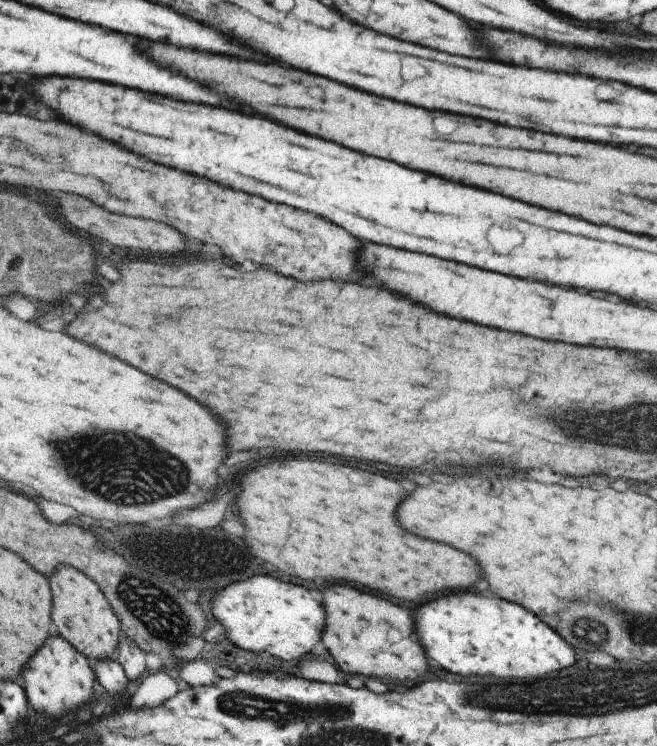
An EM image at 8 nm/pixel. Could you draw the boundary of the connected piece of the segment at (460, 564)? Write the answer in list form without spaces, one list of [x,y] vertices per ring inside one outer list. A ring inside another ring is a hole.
[[[287,458],[259,466],[259,470],[249,470],[243,476],[243,490],[237,496],[237,506],[247,530],[245,542],[251,554],[267,560],[277,570],[295,578],[319,584],[337,584],[339,580],[339,584],[353,584],[357,588],[371,590],[409,604],[429,602],[437,596],[437,592],[445,594],[469,590],[479,580],[479,568],[475,566],[475,560],[471,556],[425,538],[419,538],[417,548],[417,536],[399,526],[399,522],[395,520],[395,510],[405,496],[407,492],[397,482],[367,470],[321,462],[317,458],[311,462],[307,462],[307,458]]]

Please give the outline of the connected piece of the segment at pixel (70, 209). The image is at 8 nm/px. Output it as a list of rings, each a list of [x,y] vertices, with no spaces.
[[[69,194],[69,196],[63,196],[59,198],[59,208],[61,208],[61,214],[65,212],[64,218],[65,225],[71,224],[71,228],[75,230],[82,230],[95,238],[101,238],[101,240],[107,240],[109,244],[113,246],[119,246],[119,248],[129,248],[129,250],[141,250],[141,252],[149,252],[149,254],[179,254],[185,250],[185,238],[181,232],[177,232],[175,228],[167,226],[167,224],[161,224],[161,222],[153,222],[153,220],[141,220],[141,218],[129,218],[129,216],[119,216],[119,214],[111,214],[95,204],[91,204],[87,198],[79,198],[75,194]]]

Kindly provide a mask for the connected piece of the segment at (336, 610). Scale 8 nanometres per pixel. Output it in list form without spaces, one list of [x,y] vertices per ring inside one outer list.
[[[329,586],[323,592],[323,600],[327,624],[321,642],[341,672],[381,680],[421,682],[421,676],[427,672],[427,658],[415,638],[411,612],[397,604],[389,606],[389,600],[359,592],[351,586]]]

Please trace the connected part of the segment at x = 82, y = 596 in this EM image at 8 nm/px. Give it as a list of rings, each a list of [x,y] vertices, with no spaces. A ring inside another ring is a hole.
[[[67,565],[61,566],[59,570],[55,569],[47,584],[52,600],[49,620],[55,633],[67,640],[90,663],[111,659],[113,652],[118,650],[117,644],[121,640],[122,630],[115,612],[111,610],[99,587],[83,573]]]

